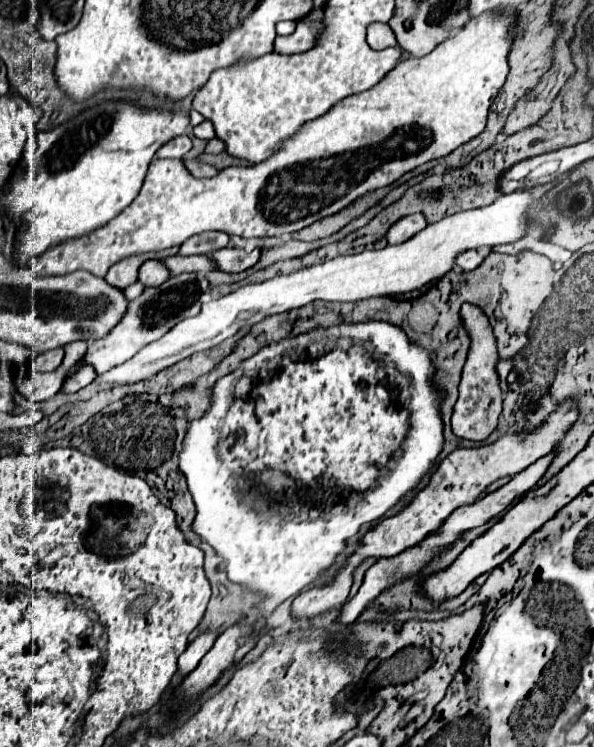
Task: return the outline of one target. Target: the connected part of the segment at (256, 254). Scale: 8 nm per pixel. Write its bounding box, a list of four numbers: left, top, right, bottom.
[212,248,262,272]

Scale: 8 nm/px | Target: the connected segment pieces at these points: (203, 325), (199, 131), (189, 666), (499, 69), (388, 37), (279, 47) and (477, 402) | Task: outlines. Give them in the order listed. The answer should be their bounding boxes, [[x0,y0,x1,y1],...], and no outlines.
[[96,174,566,384],[192,120,214,140],[178,632,216,678],[26,14,514,278],[366,24,396,50],[274,8,324,54],[452,302,504,442]]

